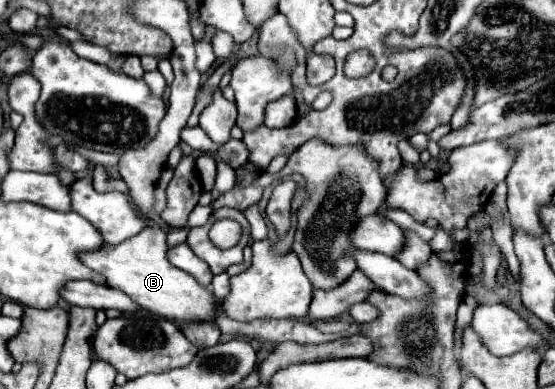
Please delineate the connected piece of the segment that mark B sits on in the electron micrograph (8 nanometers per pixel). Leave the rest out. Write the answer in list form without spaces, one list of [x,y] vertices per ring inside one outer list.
[[[146,227],[138,235],[122,241],[120,245],[102,245],[94,251],[84,251],[78,259],[100,273],[106,279],[106,285],[120,289],[142,309],[156,315],[164,315],[172,321],[206,321],[216,317],[216,297],[202,285],[194,281],[186,271],[170,265],[166,245],[166,233],[160,227]]]

